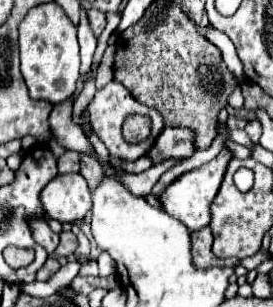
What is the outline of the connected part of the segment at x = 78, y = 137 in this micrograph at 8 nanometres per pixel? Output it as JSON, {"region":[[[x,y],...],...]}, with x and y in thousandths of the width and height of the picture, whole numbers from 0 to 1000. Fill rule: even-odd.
{"region":[[[267,313],[245,319],[238,332],[194,345],[179,397],[187,397],[187,423],[194,423],[201,456],[245,489],[333,502],[333,508],[348,508],[348,521],[363,521],[363,502],[341,489],[341,476],[326,469],[319,443],[297,430],[289,410],[267,404],[260,365],[267,365]]]}

